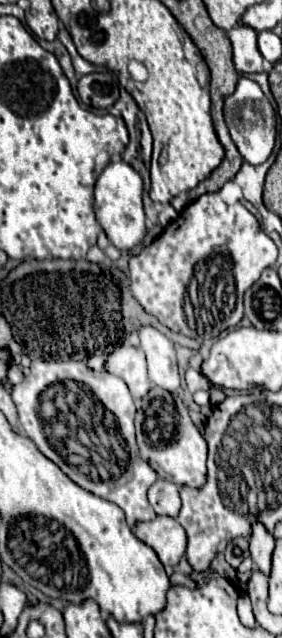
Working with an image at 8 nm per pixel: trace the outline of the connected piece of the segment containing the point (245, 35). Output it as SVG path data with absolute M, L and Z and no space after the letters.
M234 26L228 32L228 38L234 48L234 66L240 74L262 72L262 54L258 52L256 32L246 26Z

